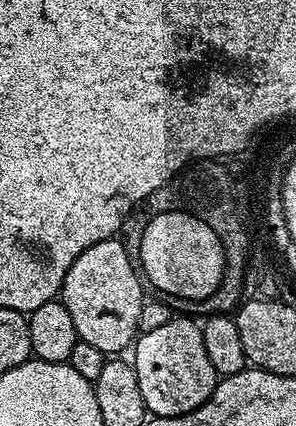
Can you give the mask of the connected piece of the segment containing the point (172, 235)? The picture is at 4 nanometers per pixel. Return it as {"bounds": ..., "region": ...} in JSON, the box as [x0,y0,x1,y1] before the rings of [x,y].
{"bounds":[141,213,224,301],"region":[[[159,213],[156,217],[148,217],[145,235],[142,236],[141,267],[151,282],[161,291],[172,296],[182,296],[188,301],[202,301],[214,294],[223,279],[224,252],[218,235],[202,219],[189,213]]]}

